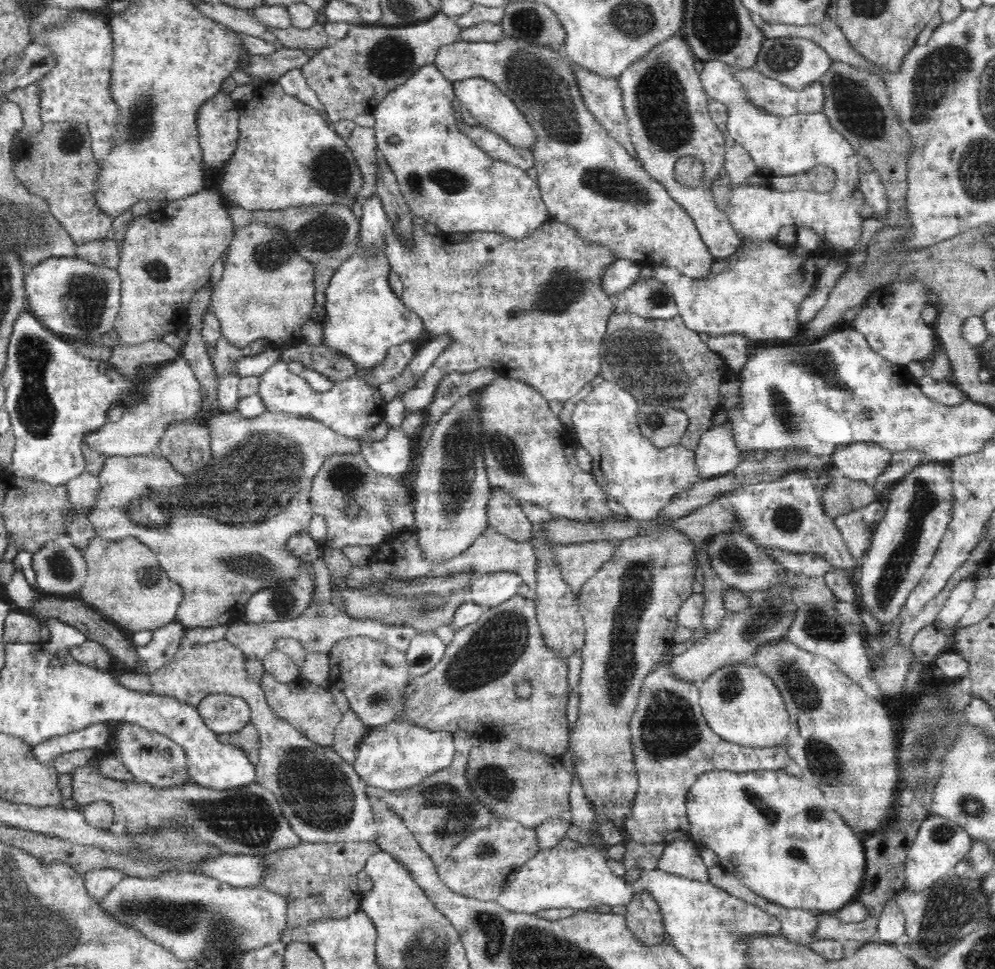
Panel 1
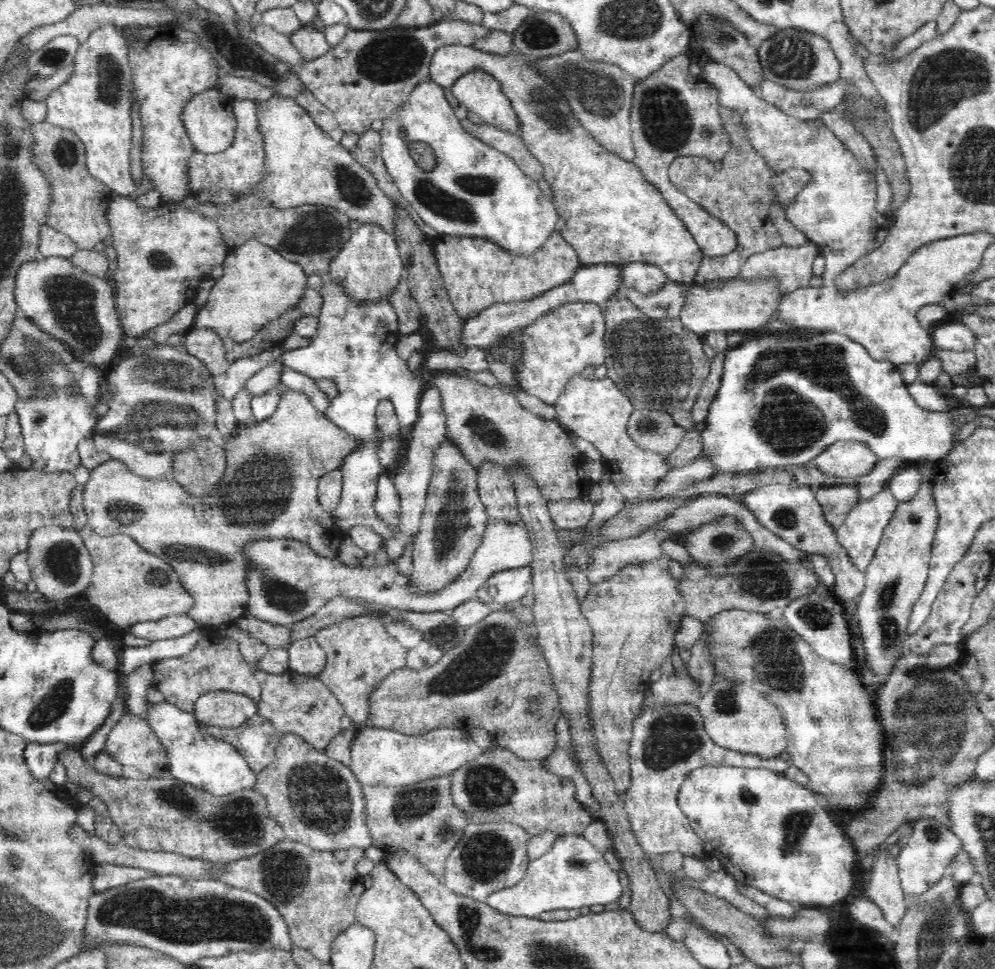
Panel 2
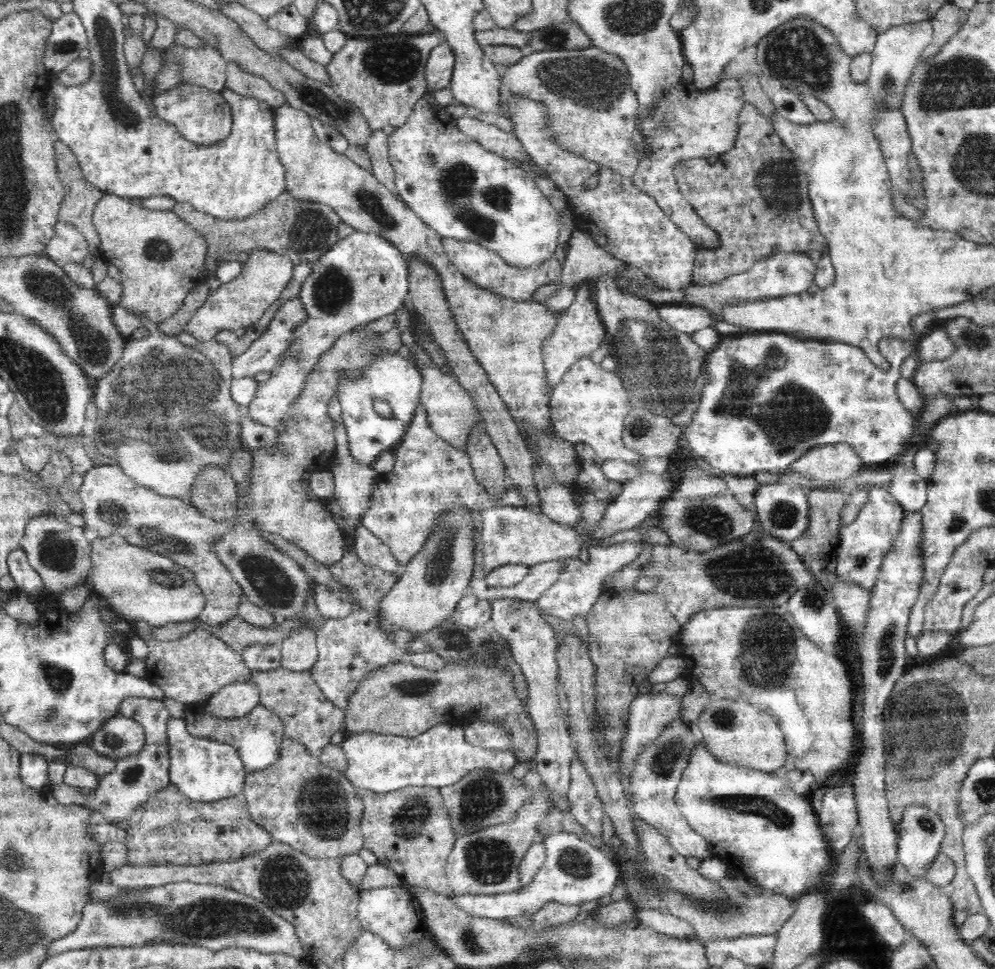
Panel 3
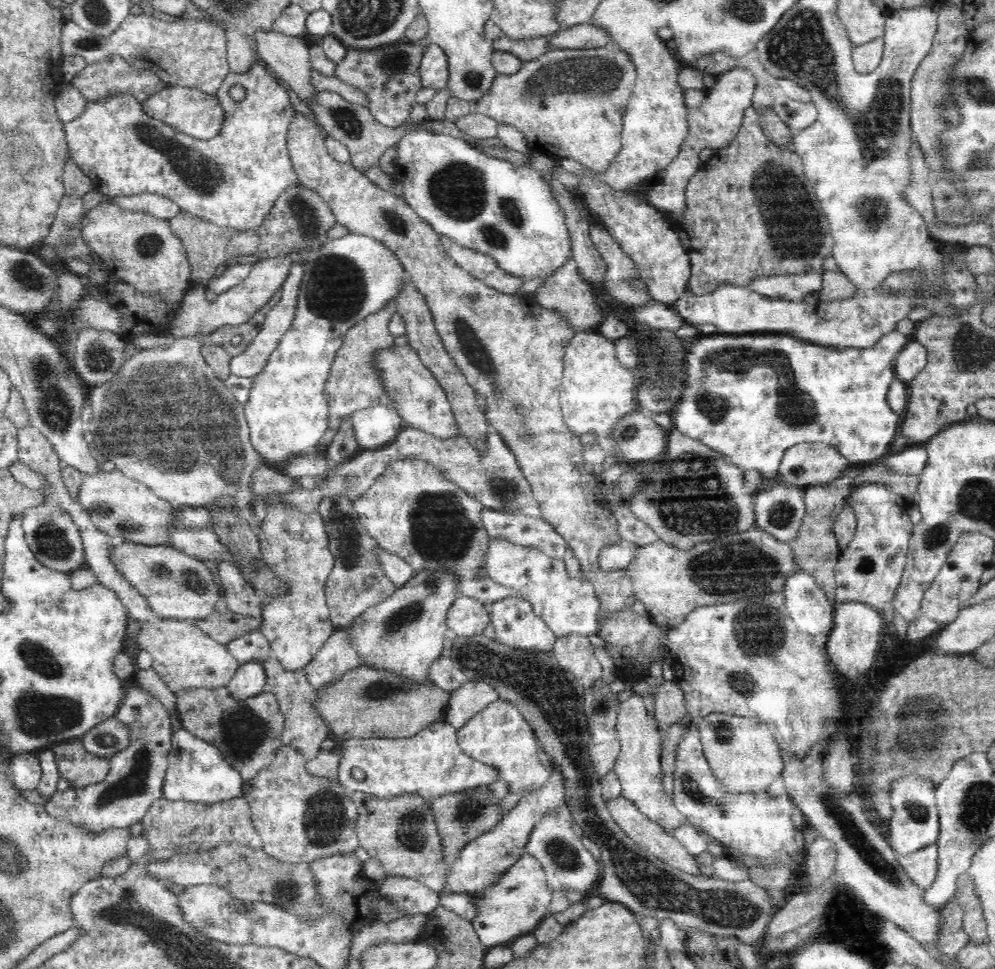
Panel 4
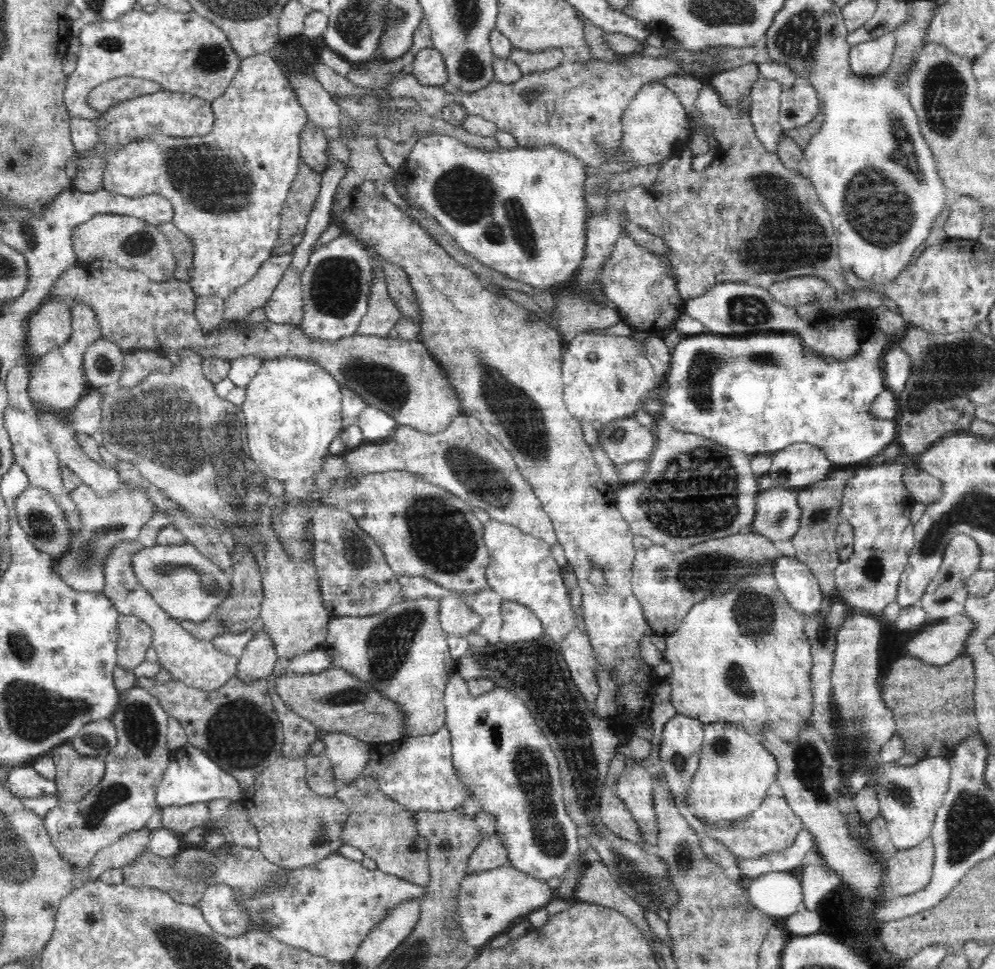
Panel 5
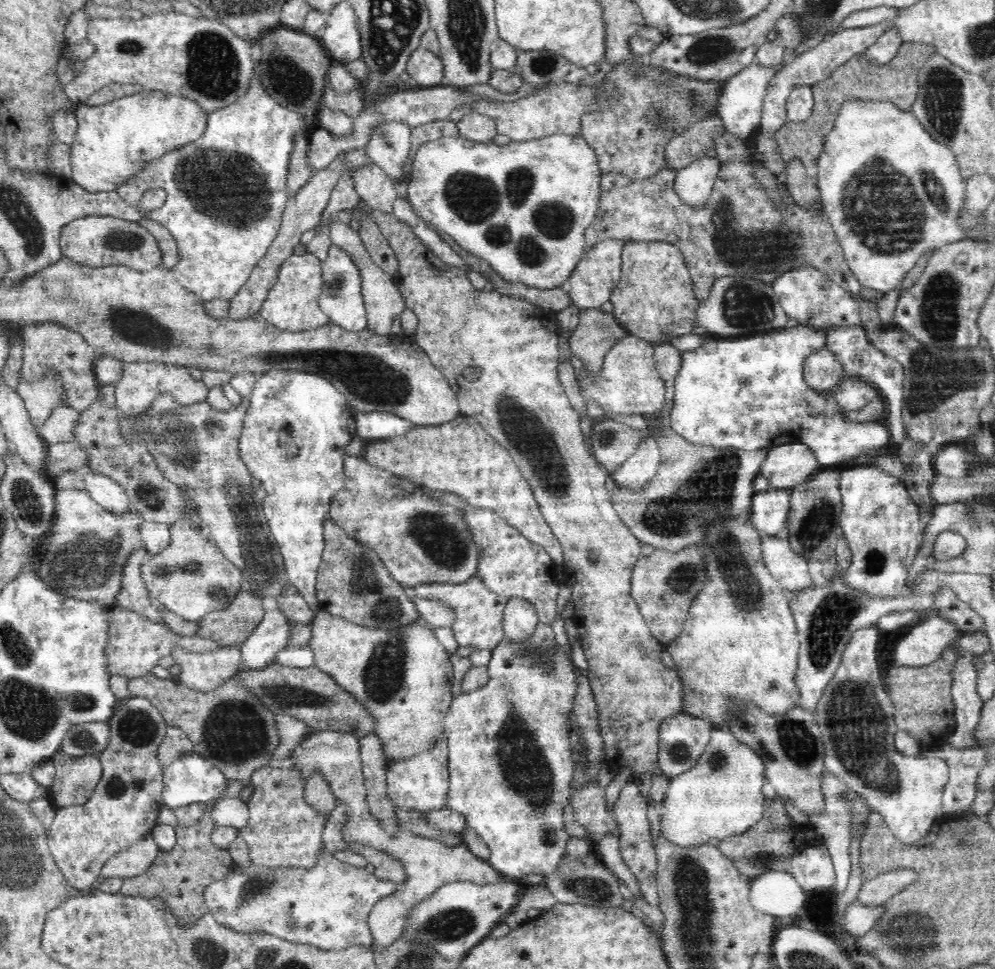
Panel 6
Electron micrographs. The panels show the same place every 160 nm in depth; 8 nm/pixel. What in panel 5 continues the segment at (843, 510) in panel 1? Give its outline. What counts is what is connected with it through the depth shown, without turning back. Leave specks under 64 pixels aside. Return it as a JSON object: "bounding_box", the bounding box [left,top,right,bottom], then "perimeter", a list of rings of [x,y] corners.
{"bounding_box":[791,470,856,601],"perimeter":[[[840,470],[829,474],[826,480],[814,482],[809,486],[797,489],[798,505],[802,516],[800,517],[800,528],[791,542],[796,549],[796,558],[808,565],[819,582],[821,592],[825,594],[828,601],[837,594],[837,584],[835,583],[835,570],[841,564],[835,535],[838,525],[842,522],[841,506],[844,489],[848,480],[856,474],[856,470]]]}

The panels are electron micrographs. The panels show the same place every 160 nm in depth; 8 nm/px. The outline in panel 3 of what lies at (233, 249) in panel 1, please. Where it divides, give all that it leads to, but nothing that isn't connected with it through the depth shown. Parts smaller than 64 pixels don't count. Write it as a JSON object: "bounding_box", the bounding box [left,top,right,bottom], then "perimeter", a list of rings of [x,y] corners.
{"bounding_box":[185,248,295,340],"perimeter":[[[258,248],[250,252],[242,264],[242,273],[232,282],[221,284],[213,294],[209,294],[205,303],[198,308],[185,326],[196,340],[212,340],[224,329],[230,329],[237,336],[242,336],[247,328],[254,326],[263,312],[281,295],[286,285],[292,280],[295,265],[287,255]]]}

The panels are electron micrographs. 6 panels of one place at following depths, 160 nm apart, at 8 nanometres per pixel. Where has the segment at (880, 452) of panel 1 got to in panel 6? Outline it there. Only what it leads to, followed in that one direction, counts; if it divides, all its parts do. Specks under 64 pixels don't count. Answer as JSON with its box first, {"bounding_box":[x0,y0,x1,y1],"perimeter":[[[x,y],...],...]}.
{"bounding_box":[759,442,820,490],"perimeter":[[[794,442],[771,448],[759,469],[759,475],[768,479],[769,488],[791,490],[798,484],[808,482],[820,466],[810,448]]]}

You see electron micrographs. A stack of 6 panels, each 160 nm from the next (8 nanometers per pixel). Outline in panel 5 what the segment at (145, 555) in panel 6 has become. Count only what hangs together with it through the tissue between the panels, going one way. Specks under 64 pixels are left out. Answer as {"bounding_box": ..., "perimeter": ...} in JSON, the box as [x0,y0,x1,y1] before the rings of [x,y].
{"bounding_box":[103,513,239,691],"perimeter":[[[156,513],[145,524],[146,526],[141,529],[140,537],[136,541],[125,541],[118,547],[115,547],[114,551],[110,552],[110,556],[108,556],[106,562],[104,562],[104,579],[106,579],[106,586],[104,586],[103,593],[108,597],[108,599],[110,599],[110,601],[112,601],[112,605],[114,605],[114,608],[116,608],[119,615],[132,614],[138,616],[147,623],[148,626],[150,626],[152,629],[152,646],[159,657],[158,662],[160,663],[161,668],[166,668],[166,670],[170,671],[172,678],[182,681],[184,684],[197,689],[213,691],[224,686],[232,675],[236,675],[239,658],[224,654],[223,652],[220,652],[211,641],[206,641],[204,639],[200,640],[195,636],[192,636],[189,632],[186,632],[183,623],[179,620],[174,620],[174,618],[170,617],[170,615],[160,608],[153,599],[152,594],[150,594],[148,590],[138,582],[136,573],[134,573],[134,569],[132,568],[132,556],[140,550],[157,546],[156,540],[158,540],[160,530],[170,523],[171,518],[166,517],[166,515],[162,513]]]}

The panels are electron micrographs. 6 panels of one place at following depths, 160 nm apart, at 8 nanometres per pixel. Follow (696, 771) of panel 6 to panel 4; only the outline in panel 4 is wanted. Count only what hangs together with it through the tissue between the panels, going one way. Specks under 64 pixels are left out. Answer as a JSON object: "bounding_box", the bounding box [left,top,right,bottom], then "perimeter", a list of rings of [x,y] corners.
{"bounding_box":[698,712,784,794],"perimeter":[[[714,712],[700,718],[698,727],[703,753],[714,778],[732,794],[760,794],[768,790],[775,778],[783,772],[784,764],[779,743],[772,736],[766,722],[747,716]]]}

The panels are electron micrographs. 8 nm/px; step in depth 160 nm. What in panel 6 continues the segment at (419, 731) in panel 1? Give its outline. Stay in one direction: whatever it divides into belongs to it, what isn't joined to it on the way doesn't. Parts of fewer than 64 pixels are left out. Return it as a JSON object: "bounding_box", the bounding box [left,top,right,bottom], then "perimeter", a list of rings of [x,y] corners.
{"bounding_box":[386,735,449,813],"perimeter":[[[443,735],[429,752],[416,754],[412,758],[402,758],[386,764],[388,796],[395,805],[425,813],[446,809],[449,789],[448,740]]]}

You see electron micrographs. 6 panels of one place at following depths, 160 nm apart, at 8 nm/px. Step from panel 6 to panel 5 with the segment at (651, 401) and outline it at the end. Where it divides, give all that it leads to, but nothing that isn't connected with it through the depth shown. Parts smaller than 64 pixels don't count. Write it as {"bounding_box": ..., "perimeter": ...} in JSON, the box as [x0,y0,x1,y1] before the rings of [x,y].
{"bounding_box":[562,332,661,425],"perimeter":[[[584,332],[566,346],[568,350],[562,362],[564,404],[578,424],[598,420],[605,425],[614,419],[632,417],[641,409],[643,399],[658,390],[661,380],[655,375],[649,358],[642,353],[642,342],[636,346],[632,335]]]}

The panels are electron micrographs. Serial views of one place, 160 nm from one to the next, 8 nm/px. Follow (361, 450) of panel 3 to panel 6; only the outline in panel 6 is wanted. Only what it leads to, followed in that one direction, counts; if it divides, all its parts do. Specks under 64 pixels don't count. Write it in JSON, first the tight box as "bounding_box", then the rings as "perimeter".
{"bounding_box":[356,411,415,441],"perimeter":[[[358,411],[356,416],[356,434],[367,441],[385,440],[410,432],[415,426],[389,412]]]}

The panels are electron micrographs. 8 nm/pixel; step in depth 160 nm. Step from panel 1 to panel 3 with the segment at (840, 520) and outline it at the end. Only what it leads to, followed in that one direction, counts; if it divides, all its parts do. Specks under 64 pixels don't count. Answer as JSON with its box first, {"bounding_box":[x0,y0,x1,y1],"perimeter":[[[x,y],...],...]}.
{"bounding_box":[835,487,904,592],"perimeter":[[[881,487],[870,488],[868,502],[856,516],[856,520],[851,525],[842,526],[839,531],[839,544],[835,550],[837,576],[845,582],[853,582],[868,592],[872,592],[878,580],[878,574],[882,570],[882,564],[893,550],[895,539],[901,532],[904,515],[903,507],[888,490]]]}

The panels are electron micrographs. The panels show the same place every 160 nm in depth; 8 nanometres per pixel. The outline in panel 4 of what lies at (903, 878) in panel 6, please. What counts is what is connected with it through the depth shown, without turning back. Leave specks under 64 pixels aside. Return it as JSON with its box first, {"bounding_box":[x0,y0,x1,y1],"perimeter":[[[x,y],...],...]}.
{"bounding_box":[897,843,938,891],"perimeter":[[[932,843],[915,853],[906,856],[897,855],[897,861],[914,881],[914,884],[925,891],[936,878],[938,870],[937,845]]]}

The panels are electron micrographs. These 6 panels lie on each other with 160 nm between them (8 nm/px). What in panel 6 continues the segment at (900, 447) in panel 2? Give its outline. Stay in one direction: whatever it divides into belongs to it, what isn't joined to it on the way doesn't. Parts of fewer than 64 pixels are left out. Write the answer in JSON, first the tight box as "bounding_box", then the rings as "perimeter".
{"bounding_box":[670,324,891,466],"perimeter":[[[801,324],[754,338],[717,338],[709,335],[706,344],[698,350],[682,352],[682,366],[676,374],[670,407],[671,428],[692,444],[718,449],[770,450],[781,444],[802,443],[812,450],[821,466],[870,456],[888,446],[891,434],[884,422],[852,422],[842,415],[844,411],[860,410],[863,403],[874,400],[878,396],[876,387],[863,380],[843,378],[832,394],[823,396],[806,384],[803,377],[804,358],[825,344],[826,338],[822,330]]]}

